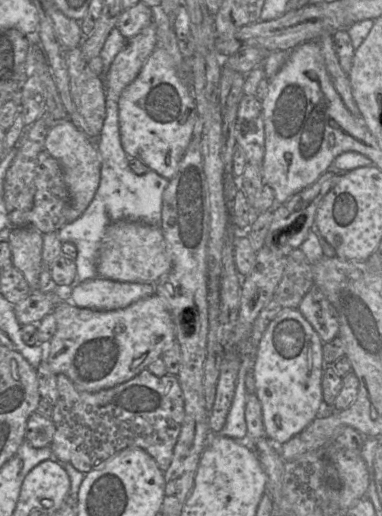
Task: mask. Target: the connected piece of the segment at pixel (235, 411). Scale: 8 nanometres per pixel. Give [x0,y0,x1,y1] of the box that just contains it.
[213,378,247,441]

